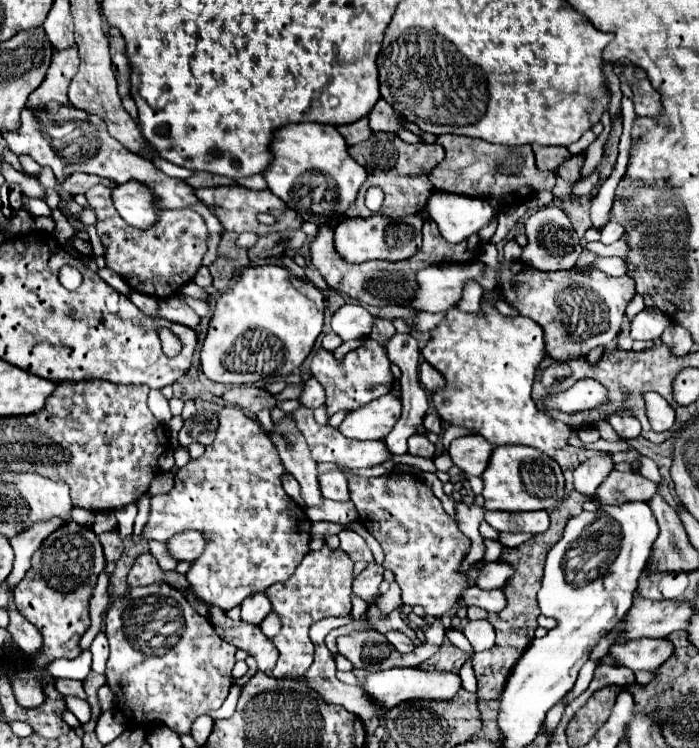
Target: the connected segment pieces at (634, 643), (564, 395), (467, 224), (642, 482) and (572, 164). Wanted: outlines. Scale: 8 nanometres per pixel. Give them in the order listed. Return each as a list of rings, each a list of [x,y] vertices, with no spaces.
[[[630,639],[624,643],[616,643],[610,647],[610,659],[618,667],[628,667],[632,671],[654,671],[658,669],[670,655],[672,643],[666,639]]]
[[[582,379],[570,389],[544,397],[546,411],[582,411],[606,401],[606,389],[594,379]]]
[[[432,193],[426,211],[438,225],[442,237],[450,243],[460,243],[462,239],[476,235],[496,215],[494,207],[486,201],[452,193]]]
[[[612,469],[596,495],[602,505],[620,505],[626,501],[648,501],[656,493],[656,483],[640,473],[622,473]]]
[[[570,157],[560,169],[558,173],[566,179],[566,181],[578,181],[580,179],[580,169],[582,169],[582,157]]]

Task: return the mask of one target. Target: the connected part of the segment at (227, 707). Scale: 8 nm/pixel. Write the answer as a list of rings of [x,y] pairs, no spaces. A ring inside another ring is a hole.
[[[232,685],[231,688],[236,688],[238,691],[230,691],[221,708],[208,713],[208,715],[210,715],[213,719],[227,719],[235,713],[240,697],[239,691],[242,687]]]

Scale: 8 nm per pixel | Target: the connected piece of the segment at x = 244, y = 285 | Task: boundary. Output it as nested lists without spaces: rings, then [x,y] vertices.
[[[278,265],[248,267],[230,291],[218,297],[214,315],[210,319],[208,337],[202,347],[202,373],[216,383],[254,383],[266,377],[290,375],[298,369],[314,347],[316,337],[322,331],[324,299],[322,293],[304,279],[294,277],[288,269]]]

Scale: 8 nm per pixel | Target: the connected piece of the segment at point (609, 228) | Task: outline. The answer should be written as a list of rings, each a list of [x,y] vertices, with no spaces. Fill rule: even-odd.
[[[610,221],[600,230],[600,242],[609,245],[621,238],[624,230],[624,227],[620,224]]]

